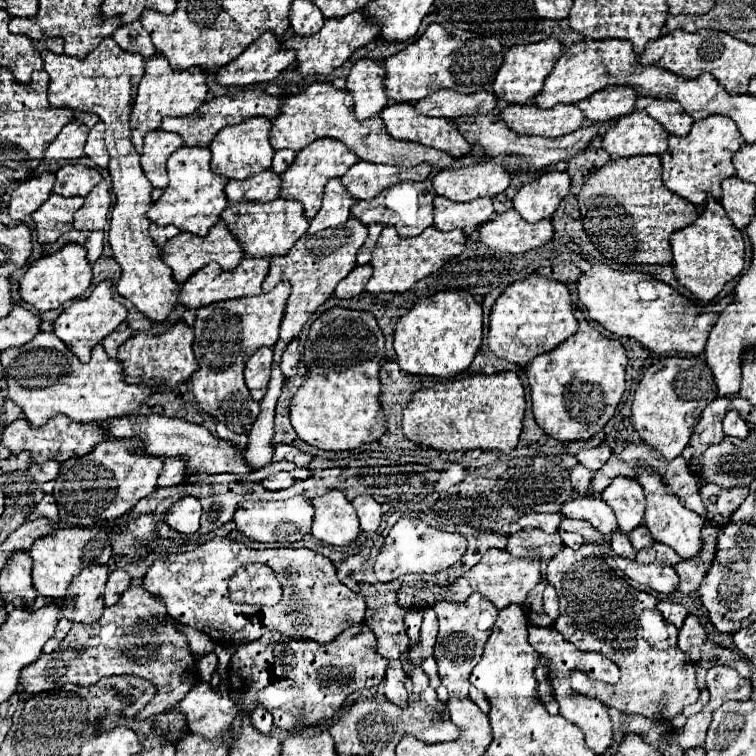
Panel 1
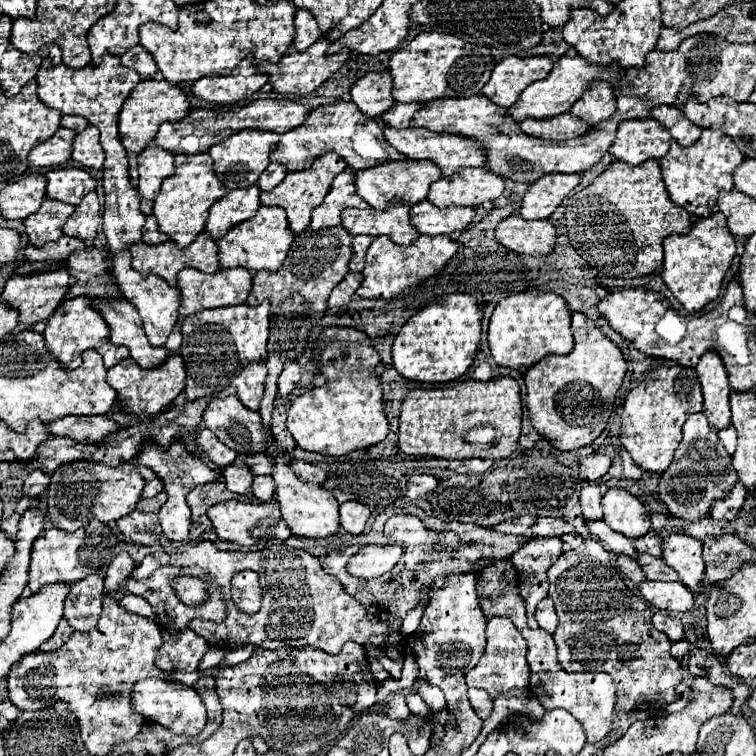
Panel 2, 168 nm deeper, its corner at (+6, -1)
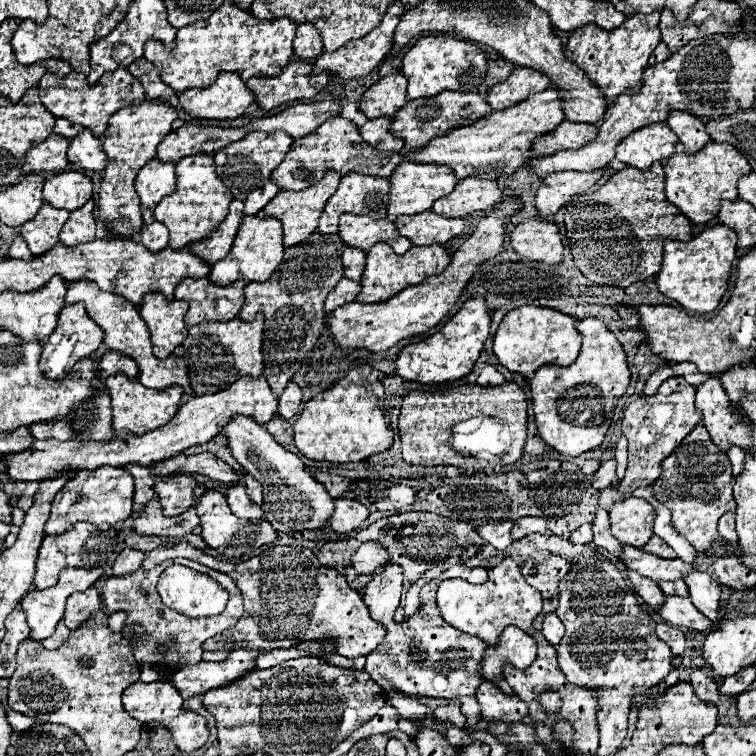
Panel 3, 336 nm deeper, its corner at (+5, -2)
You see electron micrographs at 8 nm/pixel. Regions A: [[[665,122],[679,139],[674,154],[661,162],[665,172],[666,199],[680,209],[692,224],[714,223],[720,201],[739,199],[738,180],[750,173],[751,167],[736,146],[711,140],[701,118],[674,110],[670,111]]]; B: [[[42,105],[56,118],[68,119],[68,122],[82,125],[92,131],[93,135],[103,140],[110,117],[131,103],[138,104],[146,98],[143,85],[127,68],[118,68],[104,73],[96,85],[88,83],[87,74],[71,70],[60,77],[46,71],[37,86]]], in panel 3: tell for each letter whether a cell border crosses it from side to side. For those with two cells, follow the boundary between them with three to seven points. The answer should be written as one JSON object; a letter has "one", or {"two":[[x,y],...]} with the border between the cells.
{"A":{"two":[[711,140],[691,154],[688,154],[678,142]]},"B":"one"}

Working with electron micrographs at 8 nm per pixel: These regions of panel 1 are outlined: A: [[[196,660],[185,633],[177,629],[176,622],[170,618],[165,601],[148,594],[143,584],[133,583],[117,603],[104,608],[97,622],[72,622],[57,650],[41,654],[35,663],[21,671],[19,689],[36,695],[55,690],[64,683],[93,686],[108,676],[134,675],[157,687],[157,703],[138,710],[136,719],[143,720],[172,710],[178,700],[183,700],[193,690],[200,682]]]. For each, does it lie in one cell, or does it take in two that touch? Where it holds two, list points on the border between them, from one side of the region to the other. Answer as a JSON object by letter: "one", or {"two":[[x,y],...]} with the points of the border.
{"A":"one"}

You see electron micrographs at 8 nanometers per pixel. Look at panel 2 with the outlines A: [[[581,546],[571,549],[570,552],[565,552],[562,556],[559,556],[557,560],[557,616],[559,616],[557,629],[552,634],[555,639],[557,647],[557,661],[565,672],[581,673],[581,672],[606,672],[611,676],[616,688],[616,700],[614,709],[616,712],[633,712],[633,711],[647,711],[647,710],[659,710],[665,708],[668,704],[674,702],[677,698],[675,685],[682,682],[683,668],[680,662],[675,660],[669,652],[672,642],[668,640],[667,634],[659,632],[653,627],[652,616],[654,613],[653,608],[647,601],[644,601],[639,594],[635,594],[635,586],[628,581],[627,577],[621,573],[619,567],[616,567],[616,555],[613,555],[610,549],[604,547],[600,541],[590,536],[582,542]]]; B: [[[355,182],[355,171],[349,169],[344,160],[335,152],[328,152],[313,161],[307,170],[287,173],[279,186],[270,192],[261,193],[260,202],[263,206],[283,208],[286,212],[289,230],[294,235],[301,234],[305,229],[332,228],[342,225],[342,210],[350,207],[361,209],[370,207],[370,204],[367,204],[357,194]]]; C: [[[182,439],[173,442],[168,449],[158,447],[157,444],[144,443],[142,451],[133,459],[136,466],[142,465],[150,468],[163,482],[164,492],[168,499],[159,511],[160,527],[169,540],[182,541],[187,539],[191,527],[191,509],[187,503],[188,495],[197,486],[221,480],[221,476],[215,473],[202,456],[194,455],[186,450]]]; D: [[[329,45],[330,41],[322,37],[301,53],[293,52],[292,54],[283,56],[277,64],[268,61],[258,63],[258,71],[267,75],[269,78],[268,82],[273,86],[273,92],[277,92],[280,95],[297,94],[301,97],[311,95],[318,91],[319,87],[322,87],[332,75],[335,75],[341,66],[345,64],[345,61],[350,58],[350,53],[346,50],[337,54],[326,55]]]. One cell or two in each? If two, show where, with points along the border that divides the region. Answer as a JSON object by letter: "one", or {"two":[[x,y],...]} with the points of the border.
{"A":"one","B":{"two":[[347,167],[332,180],[328,192],[311,213],[308,228]]},"C":"one","D":"one"}

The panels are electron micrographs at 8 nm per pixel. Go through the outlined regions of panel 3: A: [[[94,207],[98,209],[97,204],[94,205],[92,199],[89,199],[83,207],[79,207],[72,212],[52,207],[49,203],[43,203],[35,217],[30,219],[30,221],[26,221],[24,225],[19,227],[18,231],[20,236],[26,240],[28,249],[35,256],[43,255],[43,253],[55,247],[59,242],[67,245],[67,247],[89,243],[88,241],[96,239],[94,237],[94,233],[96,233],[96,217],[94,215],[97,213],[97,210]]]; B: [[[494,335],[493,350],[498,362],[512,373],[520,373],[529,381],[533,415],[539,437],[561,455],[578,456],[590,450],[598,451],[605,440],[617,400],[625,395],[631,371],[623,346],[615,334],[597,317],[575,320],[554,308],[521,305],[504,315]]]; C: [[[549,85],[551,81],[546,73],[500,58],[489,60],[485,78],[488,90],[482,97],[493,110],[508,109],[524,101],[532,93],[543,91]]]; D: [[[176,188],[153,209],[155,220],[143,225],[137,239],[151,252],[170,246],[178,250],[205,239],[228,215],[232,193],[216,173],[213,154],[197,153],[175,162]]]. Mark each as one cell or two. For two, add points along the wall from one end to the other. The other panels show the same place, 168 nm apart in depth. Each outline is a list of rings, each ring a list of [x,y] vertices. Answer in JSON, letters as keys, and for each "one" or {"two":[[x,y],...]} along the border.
{"A":{"two":[[70,212],[69,217],[59,231],[58,238],[60,241]]},"B":{"two":[[575,320],[574,326],[581,339],[577,357],[565,366],[543,364],[528,379]]},"C":{"two":[[515,66],[510,70],[509,75],[505,79],[496,82],[488,89]]},"D":{"two":[[156,221],[159,221],[167,229],[169,245]]}}

